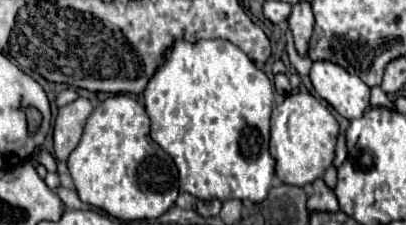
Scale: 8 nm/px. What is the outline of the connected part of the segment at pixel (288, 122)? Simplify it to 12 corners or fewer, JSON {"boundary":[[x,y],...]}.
{"boundary":[[308,92],[272,112],[270,154],[304,186],[334,160],[338,122]]}

